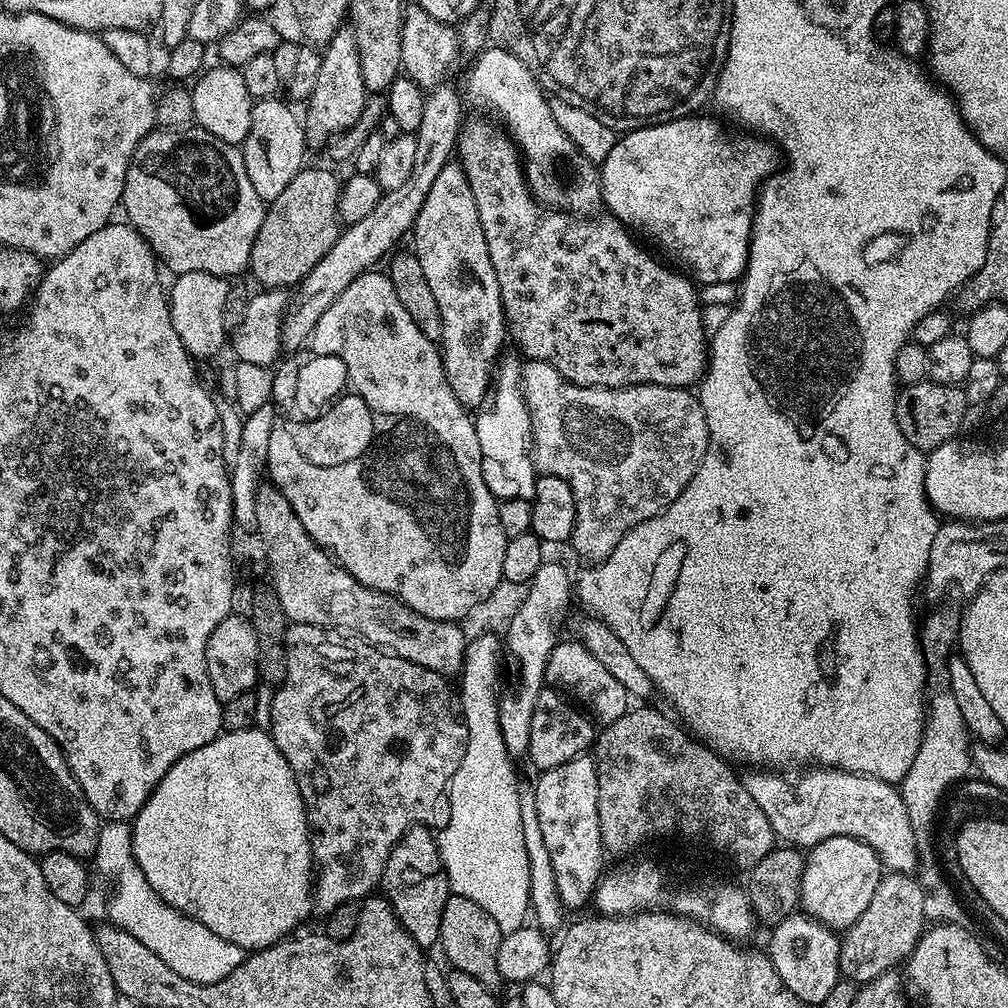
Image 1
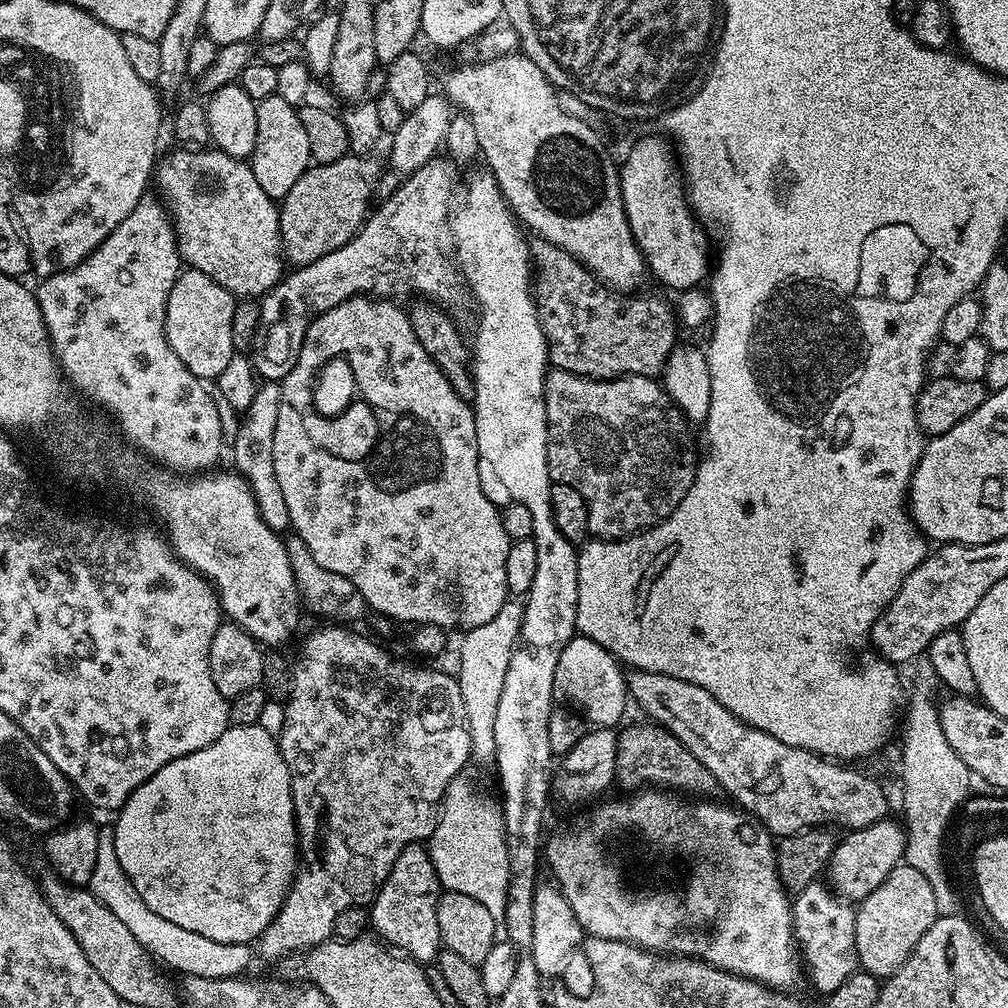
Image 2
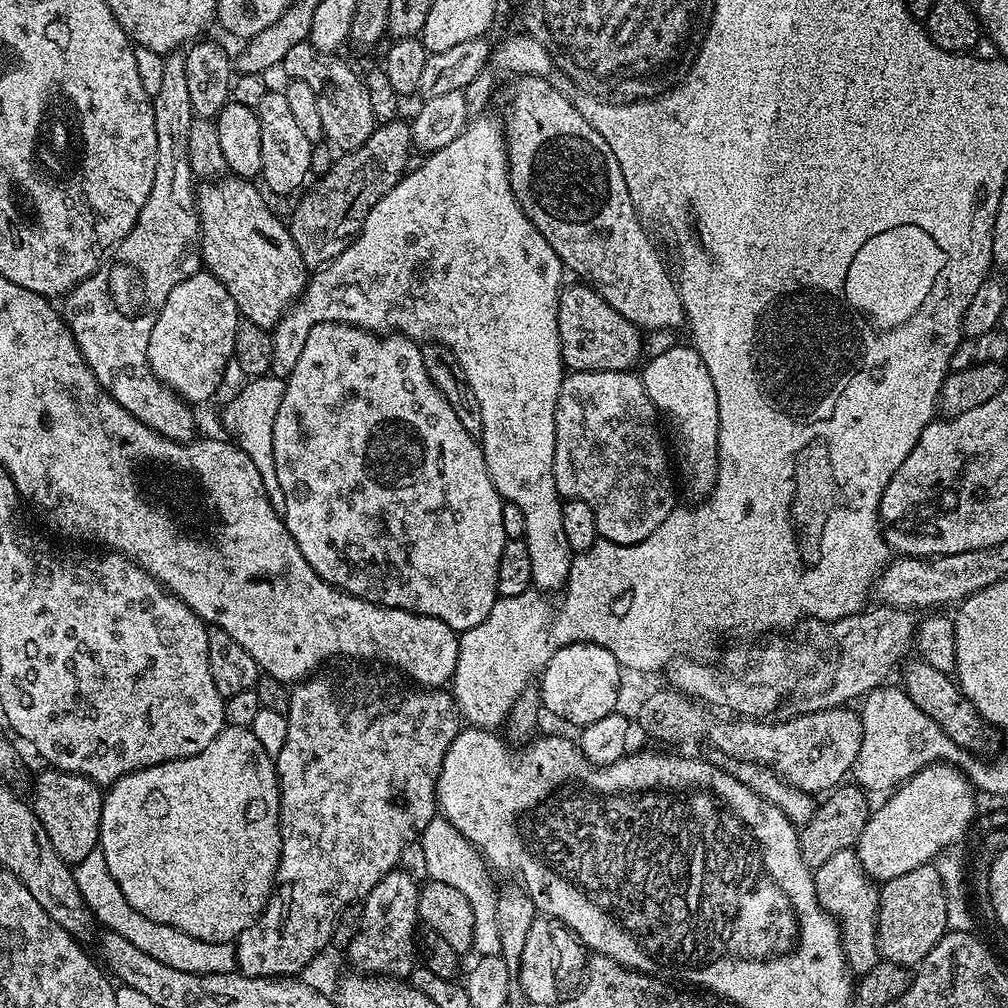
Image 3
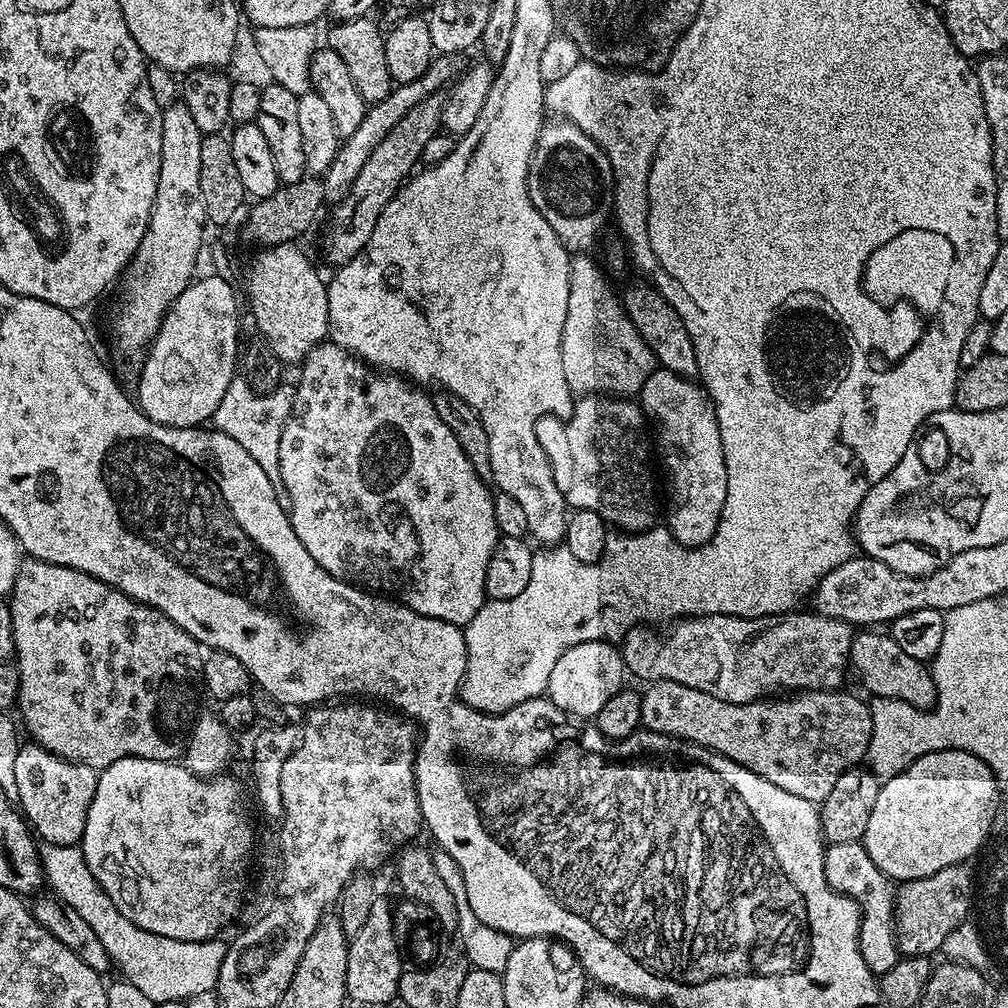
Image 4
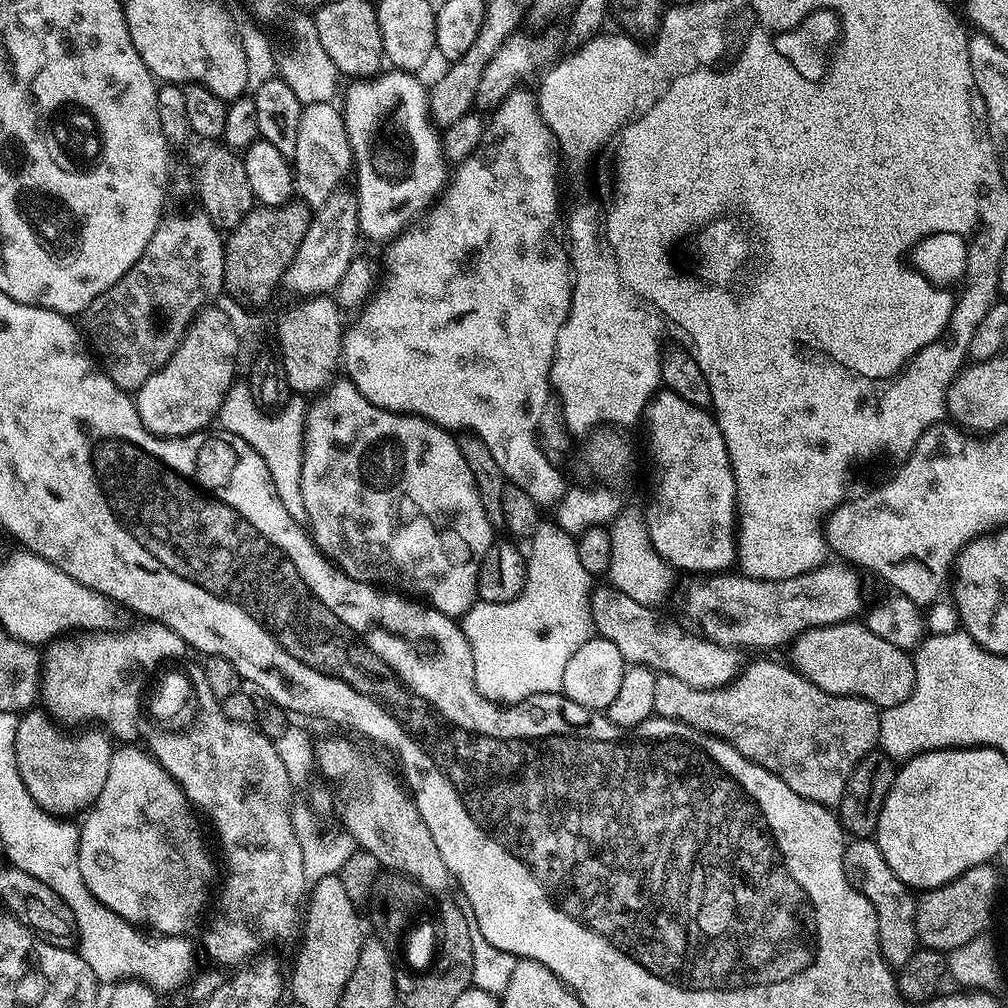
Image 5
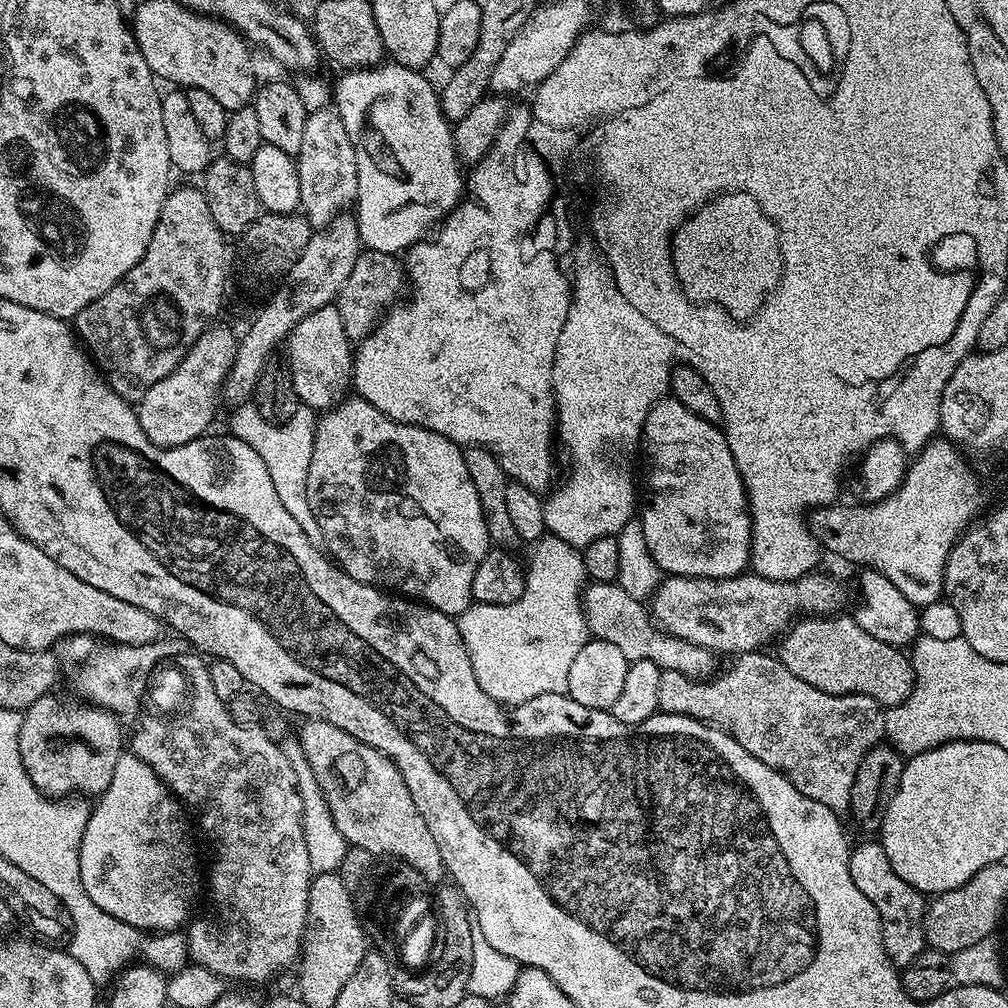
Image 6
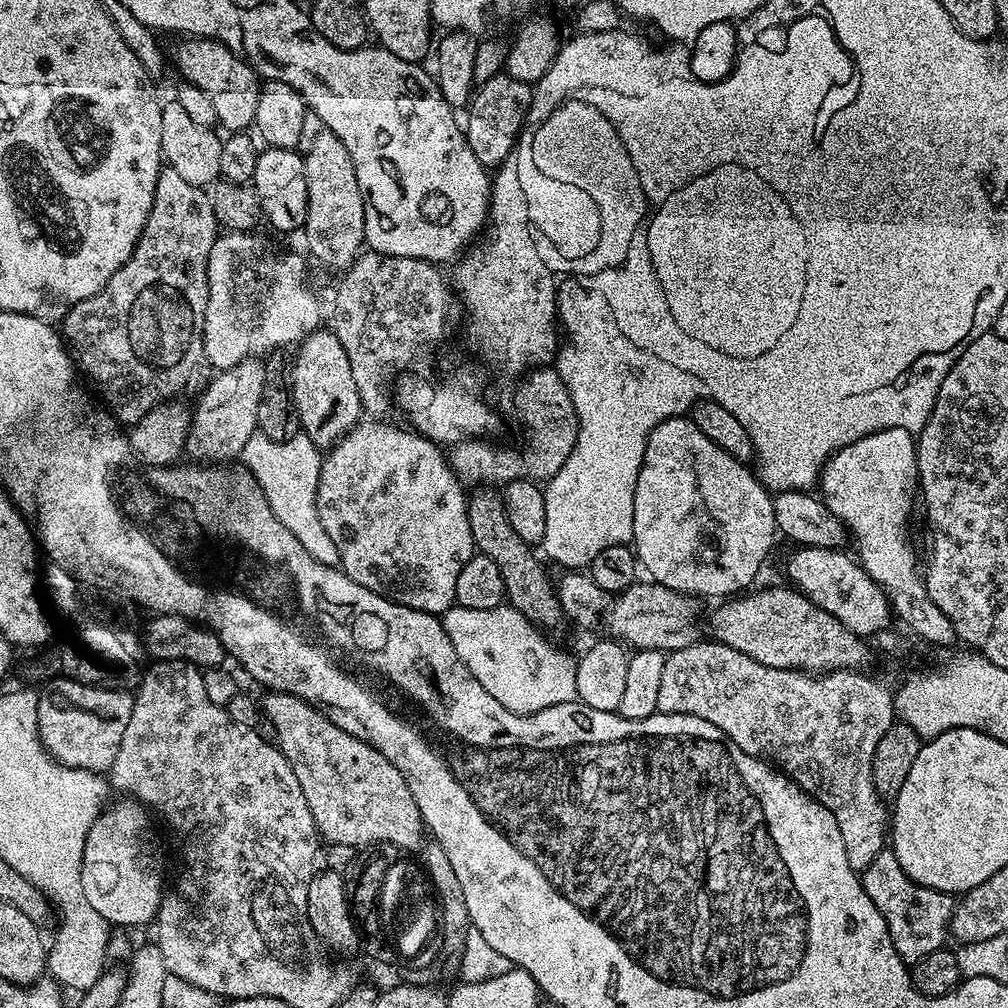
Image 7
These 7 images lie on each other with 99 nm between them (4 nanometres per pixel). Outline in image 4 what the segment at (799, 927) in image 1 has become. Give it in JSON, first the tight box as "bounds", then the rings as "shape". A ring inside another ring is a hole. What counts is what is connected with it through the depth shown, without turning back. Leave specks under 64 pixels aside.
{"bounds":[824,842,902,977],"shape":[[[838,842],[828,844],[824,849],[824,865],[826,880],[834,891],[841,892],[854,900],[862,909],[860,918],[860,949],[862,958],[866,958],[866,966],[877,977],[884,976],[890,966],[894,966],[902,958],[900,948],[896,945],[896,889],[897,885],[889,880],[887,874],[874,866],[874,858],[866,854],[863,843]]]}

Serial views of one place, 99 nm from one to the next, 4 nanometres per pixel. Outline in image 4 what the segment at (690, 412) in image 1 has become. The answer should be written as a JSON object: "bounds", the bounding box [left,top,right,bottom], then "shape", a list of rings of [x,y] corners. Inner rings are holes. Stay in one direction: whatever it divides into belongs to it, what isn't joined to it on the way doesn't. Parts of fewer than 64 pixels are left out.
{"bounds":[564,394,657,534],"shape":[[[584,394],[573,403],[572,414],[567,417],[566,424],[568,429],[564,436],[568,439],[568,456],[572,459],[572,481],[566,484],[567,503],[573,509],[594,510],[594,514],[624,534],[646,532],[653,527],[657,523],[656,484],[652,481],[653,453],[650,451],[646,417],[639,403],[635,399],[617,398],[612,394]]]}

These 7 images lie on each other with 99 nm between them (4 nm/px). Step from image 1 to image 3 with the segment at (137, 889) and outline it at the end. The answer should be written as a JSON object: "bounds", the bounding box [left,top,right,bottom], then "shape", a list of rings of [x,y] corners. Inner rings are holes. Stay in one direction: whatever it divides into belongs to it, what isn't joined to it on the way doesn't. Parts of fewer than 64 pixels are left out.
{"bounds":[74,851,237,974],"shape":[[[100,851],[86,854],[86,858],[82,858],[82,862],[75,865],[74,873],[76,885],[88,906],[88,911],[92,913],[95,921],[101,924],[101,929],[122,934],[126,942],[134,942],[138,950],[150,954],[150,958],[156,958],[166,966],[172,966],[174,970],[186,970],[190,974],[226,974],[237,971],[236,950],[232,944],[202,942],[198,938],[190,938],[190,934],[179,932],[177,928],[159,924],[138,914],[138,910],[134,910],[130,902],[126,902],[122,890],[118,890],[118,882],[114,882],[110,866],[106,866],[106,858],[102,858]]]}

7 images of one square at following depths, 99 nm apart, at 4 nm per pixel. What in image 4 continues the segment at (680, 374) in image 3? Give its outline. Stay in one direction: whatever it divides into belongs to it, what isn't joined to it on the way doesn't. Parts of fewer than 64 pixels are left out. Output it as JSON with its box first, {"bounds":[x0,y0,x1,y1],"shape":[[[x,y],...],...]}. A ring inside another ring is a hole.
{"bounds":[638,367,730,544],"shape":[[[657,367],[650,378],[646,378],[638,393],[638,403],[654,429],[654,448],[658,456],[660,451],[668,480],[672,483],[672,500],[676,505],[672,508],[672,517],[666,520],[667,527],[671,528],[672,537],[680,544],[706,544],[720,521],[722,506],[726,502],[726,482],[730,479],[730,466],[722,454],[722,434],[718,430],[716,408],[706,389],[695,379],[679,376],[662,367]]]}

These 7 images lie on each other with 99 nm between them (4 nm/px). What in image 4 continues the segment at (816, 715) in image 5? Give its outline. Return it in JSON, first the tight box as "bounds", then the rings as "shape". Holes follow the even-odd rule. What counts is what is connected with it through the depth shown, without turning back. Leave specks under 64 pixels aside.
{"bounds":[640,680,872,802],"shape":[[[653,680],[645,688],[648,689],[643,689],[640,697],[640,723],[647,731],[676,736],[679,740],[688,740],[691,744],[709,748],[746,766],[746,770],[766,778],[766,782],[782,786],[782,790],[790,790],[790,794],[798,794],[798,798],[823,802],[830,790],[834,790],[834,782],[842,778],[846,769],[857,767],[868,755],[872,709],[845,690],[805,690],[787,698],[765,698],[749,704],[731,704],[722,702],[722,698],[710,698],[710,694],[702,694],[702,690],[690,690],[690,686],[682,686],[682,682]]]}

